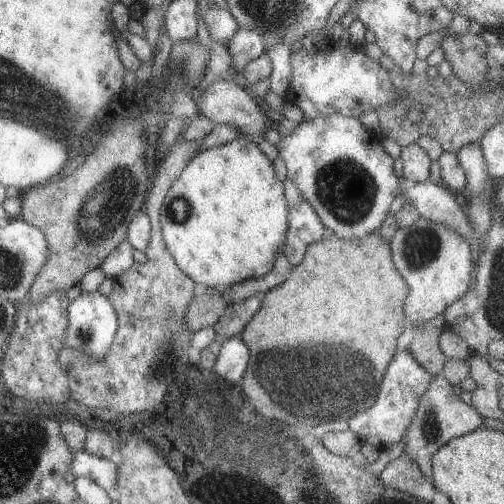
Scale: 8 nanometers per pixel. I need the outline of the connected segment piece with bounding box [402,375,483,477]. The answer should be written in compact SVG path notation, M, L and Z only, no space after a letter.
M439 375L432 378L426 392L418 400L414 419L402 438L402 443L405 444L402 452L418 464L424 476L431 477L432 456L450 440L473 432L482 426L483 417L470 404L466 404L456 396L453 386Z

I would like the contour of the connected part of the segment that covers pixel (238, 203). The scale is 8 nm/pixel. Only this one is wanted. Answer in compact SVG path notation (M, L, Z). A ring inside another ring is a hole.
M240 135L232 141L225 144L211 147L210 149L200 151L189 164L176 176L176 180L170 184L162 207L160 208L161 236L166 246L166 250L172 256L178 269L188 276L194 283L205 284L206 287L217 289L220 293L226 291L230 286L255 278L262 277L272 271L278 254L281 253L283 245L287 240L287 231L289 228L287 220L287 203L285 200L285 187L274 171L273 162L268 160L258 148L256 142L252 141L249 135Z

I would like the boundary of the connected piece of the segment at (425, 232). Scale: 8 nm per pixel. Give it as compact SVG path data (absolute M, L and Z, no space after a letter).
M420 218L409 228L399 228L389 241L389 246L394 267L408 288L403 307L411 322L431 320L438 312L447 310L470 288L474 261L469 241L446 226Z

